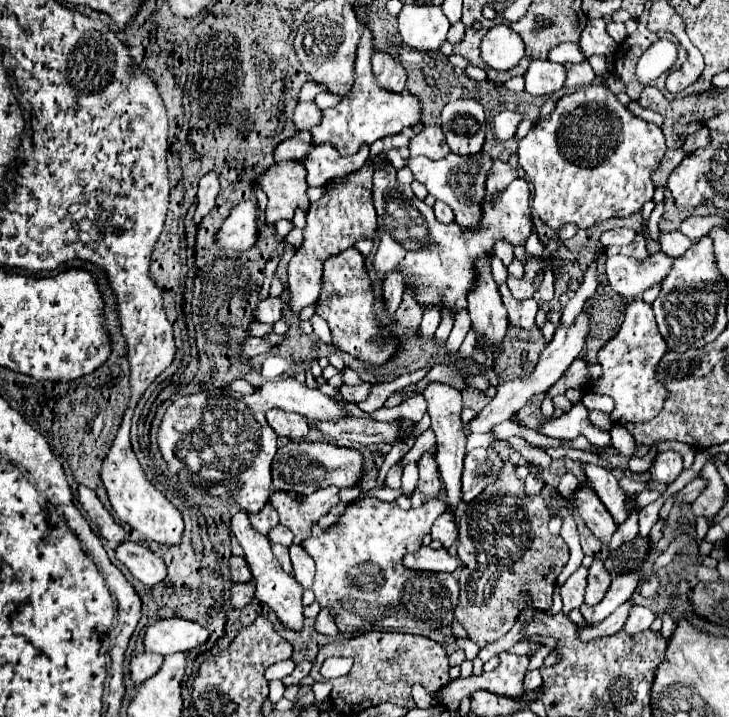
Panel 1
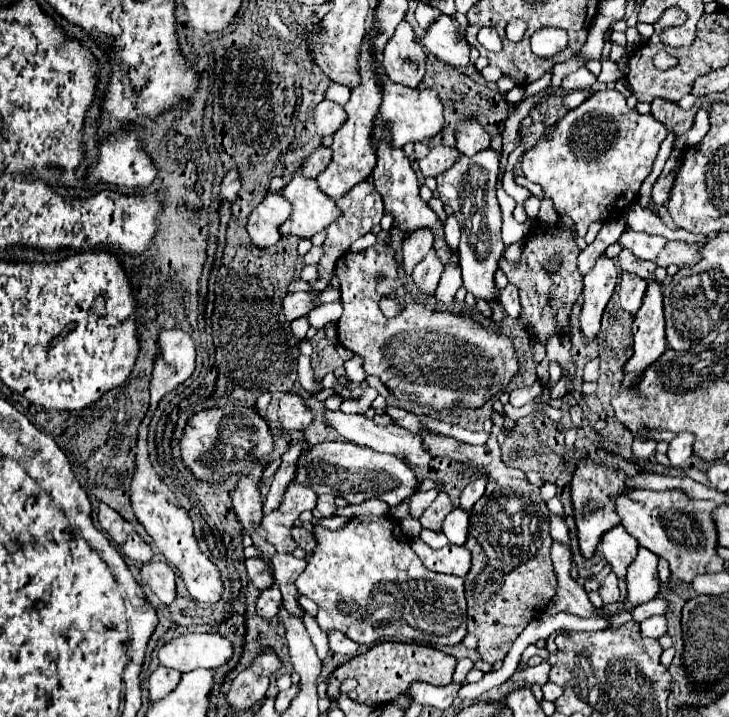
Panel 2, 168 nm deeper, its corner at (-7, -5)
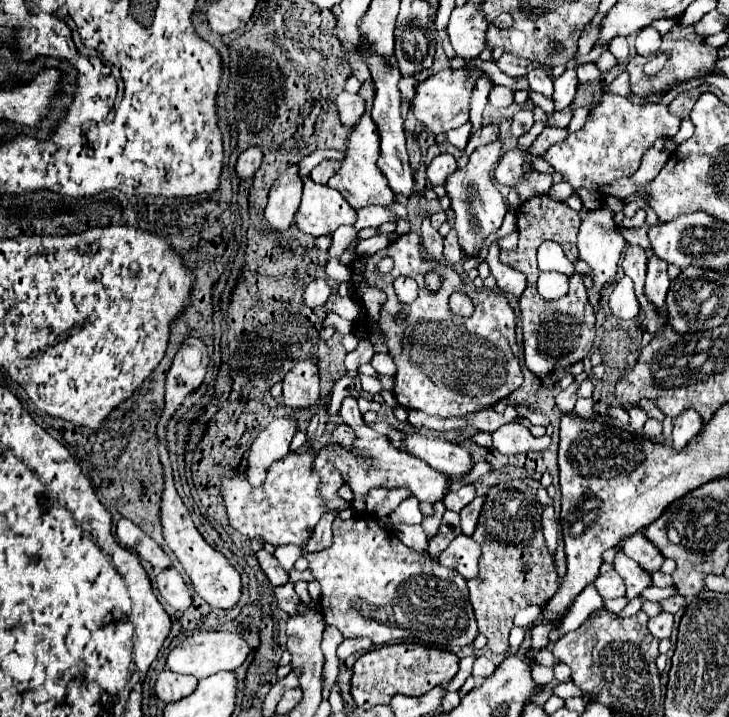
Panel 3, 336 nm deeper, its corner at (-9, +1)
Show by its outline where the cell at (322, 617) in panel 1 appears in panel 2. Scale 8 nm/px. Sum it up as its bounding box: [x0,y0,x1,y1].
[329,631,359,657]

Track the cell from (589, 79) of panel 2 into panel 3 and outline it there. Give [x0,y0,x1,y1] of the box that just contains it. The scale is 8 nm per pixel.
[553,69,579,109]

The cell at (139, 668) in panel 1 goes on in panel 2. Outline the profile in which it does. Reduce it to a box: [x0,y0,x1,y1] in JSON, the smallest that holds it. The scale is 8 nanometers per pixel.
[149,667,181,701]

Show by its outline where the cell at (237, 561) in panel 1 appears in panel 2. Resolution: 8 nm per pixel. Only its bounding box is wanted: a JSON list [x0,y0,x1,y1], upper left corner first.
[245,557,275,591]

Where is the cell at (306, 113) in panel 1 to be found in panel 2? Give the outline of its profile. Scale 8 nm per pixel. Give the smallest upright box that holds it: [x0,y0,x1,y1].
[315,101,347,135]

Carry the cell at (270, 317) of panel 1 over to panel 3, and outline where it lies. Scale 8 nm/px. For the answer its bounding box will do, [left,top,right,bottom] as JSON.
[303,279,331,309]

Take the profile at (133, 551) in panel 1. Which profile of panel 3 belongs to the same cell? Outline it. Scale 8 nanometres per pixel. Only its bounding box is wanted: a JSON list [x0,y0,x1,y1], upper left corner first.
[155,567,191,611]

